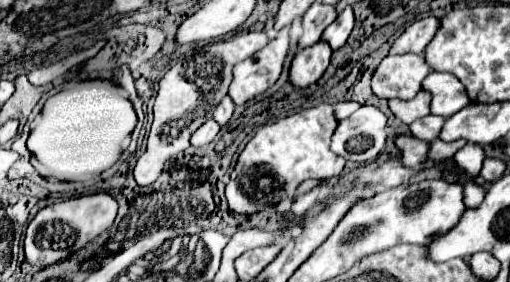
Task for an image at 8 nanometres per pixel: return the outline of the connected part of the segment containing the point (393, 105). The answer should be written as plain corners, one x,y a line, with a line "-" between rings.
421,90
413,100
389,100
389,108
403,124
411,124
413,120
429,114
429,102
431,94

